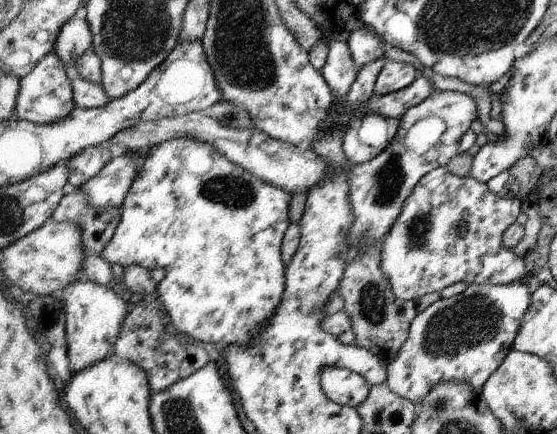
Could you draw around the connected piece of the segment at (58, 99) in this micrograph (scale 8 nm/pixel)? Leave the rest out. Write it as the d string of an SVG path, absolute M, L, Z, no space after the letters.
M55 51L48 54L31 74L22 78L22 89L18 96L17 117L39 124L53 124L70 116L78 108L74 95L74 81L66 62Z

